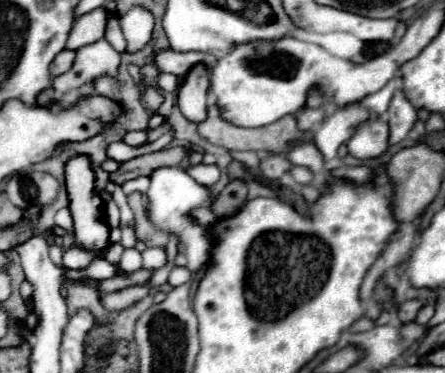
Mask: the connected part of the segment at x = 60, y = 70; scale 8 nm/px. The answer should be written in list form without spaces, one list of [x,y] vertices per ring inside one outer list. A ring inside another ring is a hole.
[[[61,51],[55,59],[53,59],[53,63],[51,63],[51,67],[49,67],[49,71],[51,71],[51,77],[59,77],[59,75],[63,75],[63,73],[67,73],[69,69],[71,69],[71,65],[73,65],[73,59],[75,59],[75,51]]]

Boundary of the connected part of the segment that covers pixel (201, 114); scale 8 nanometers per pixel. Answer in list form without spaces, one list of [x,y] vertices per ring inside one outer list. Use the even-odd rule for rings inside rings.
[[[195,69],[191,77],[185,77],[177,91],[177,105],[181,113],[191,123],[201,123],[207,119],[207,95],[209,95],[209,77],[203,69]]]

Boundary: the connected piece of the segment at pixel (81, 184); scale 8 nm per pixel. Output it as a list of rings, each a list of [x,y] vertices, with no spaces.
[[[75,155],[65,163],[65,187],[69,195],[69,209],[75,221],[75,243],[81,249],[95,251],[101,255],[111,243],[109,243],[109,225],[107,225],[107,215],[105,215],[105,205],[101,195],[95,191],[95,169],[91,163],[89,155]]]

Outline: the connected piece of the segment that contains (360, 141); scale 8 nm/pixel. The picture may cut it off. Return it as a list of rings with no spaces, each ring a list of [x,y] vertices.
[[[369,119],[365,121],[355,137],[347,141],[349,153],[357,159],[375,159],[381,157],[389,149],[389,129],[387,123],[381,119]]]

